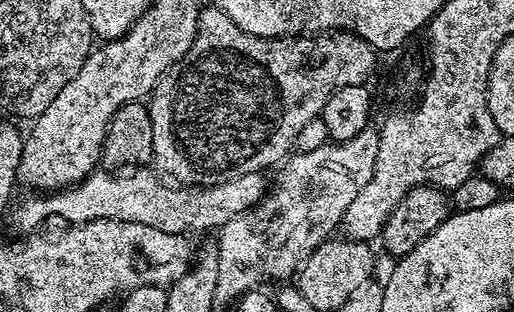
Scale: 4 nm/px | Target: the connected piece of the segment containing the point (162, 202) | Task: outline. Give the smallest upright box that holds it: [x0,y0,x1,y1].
[16,167,270,235]

